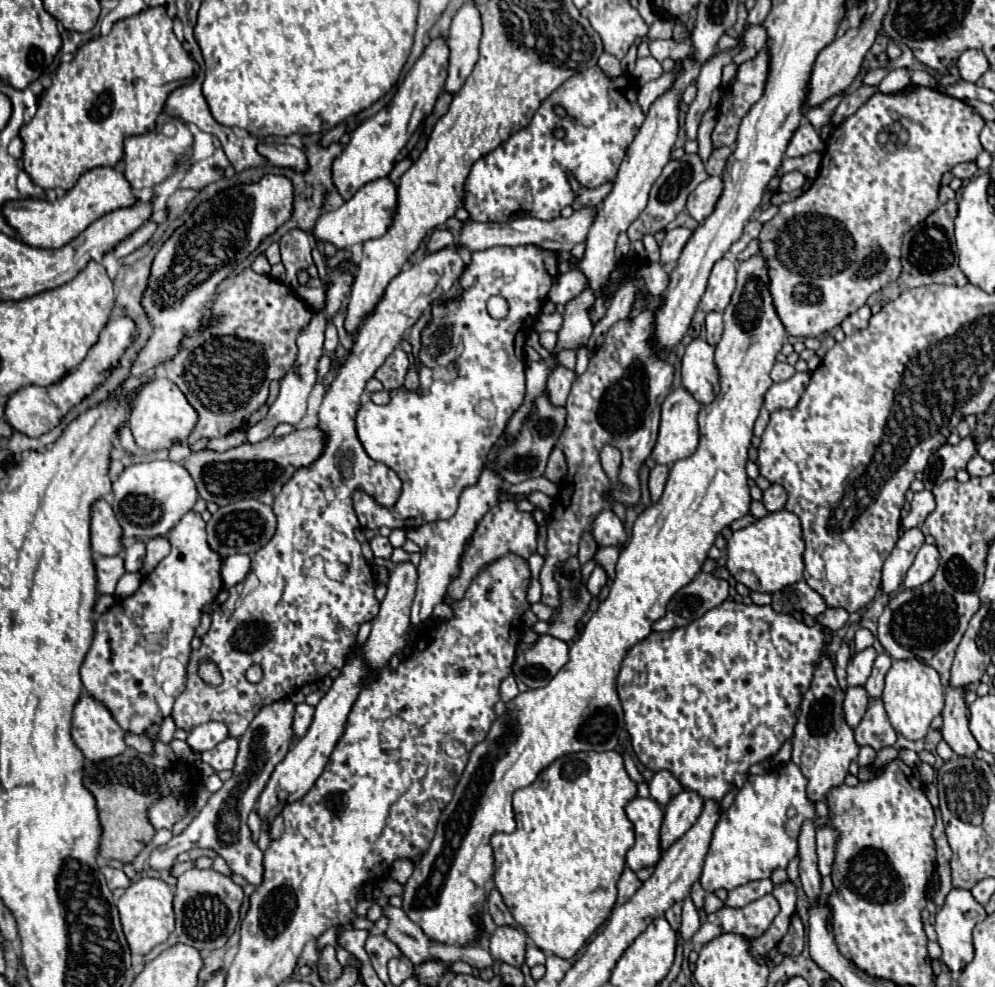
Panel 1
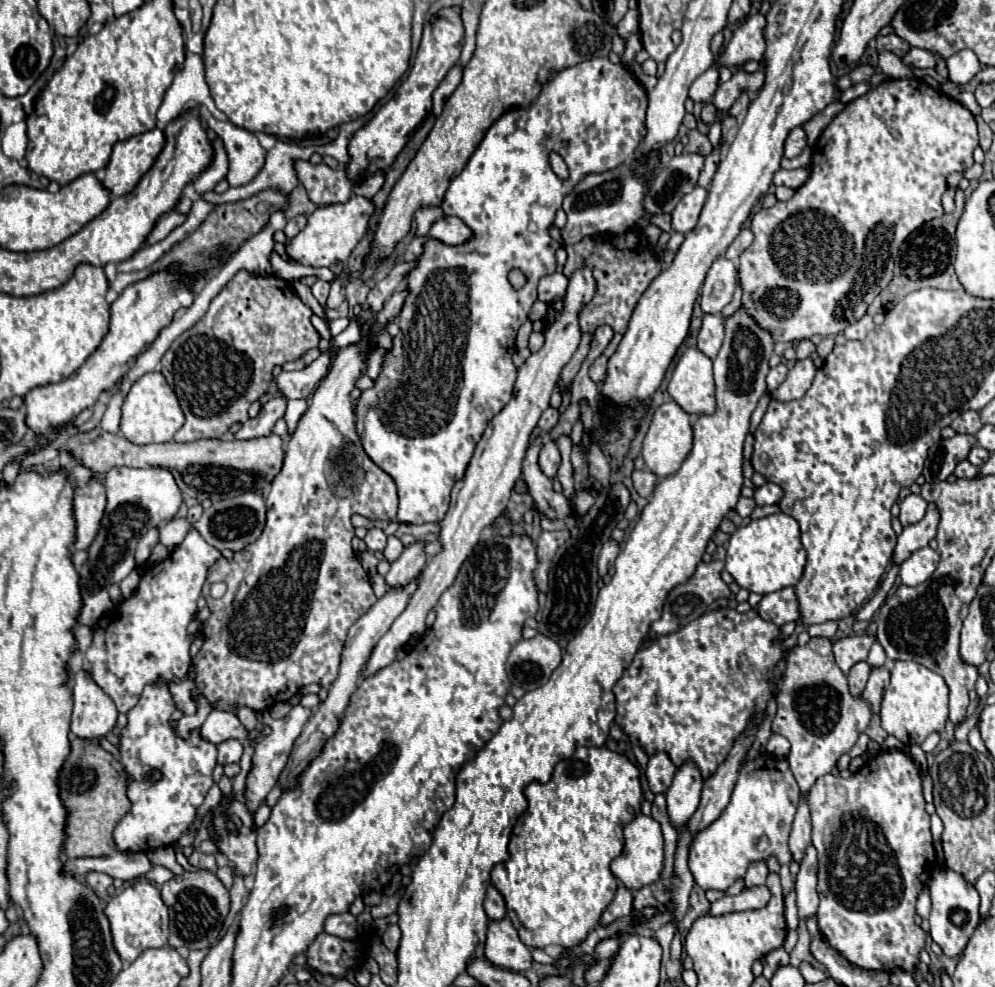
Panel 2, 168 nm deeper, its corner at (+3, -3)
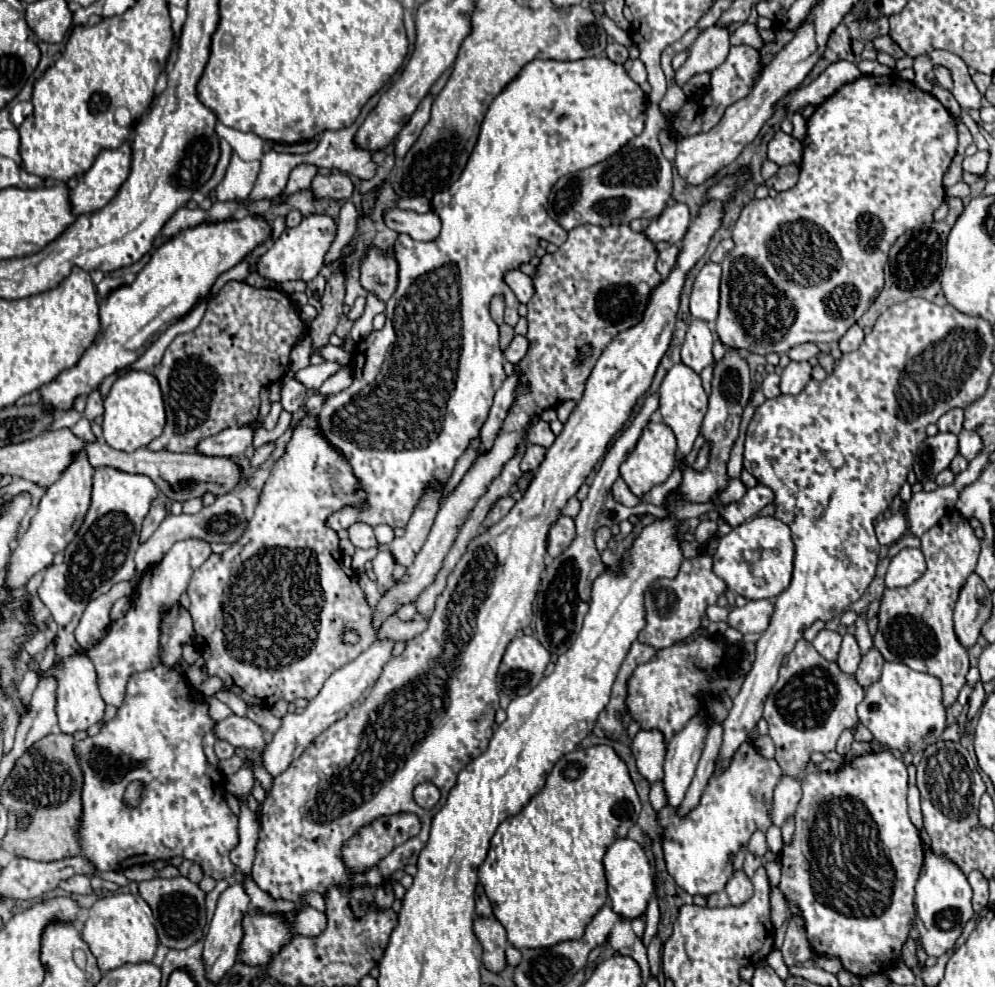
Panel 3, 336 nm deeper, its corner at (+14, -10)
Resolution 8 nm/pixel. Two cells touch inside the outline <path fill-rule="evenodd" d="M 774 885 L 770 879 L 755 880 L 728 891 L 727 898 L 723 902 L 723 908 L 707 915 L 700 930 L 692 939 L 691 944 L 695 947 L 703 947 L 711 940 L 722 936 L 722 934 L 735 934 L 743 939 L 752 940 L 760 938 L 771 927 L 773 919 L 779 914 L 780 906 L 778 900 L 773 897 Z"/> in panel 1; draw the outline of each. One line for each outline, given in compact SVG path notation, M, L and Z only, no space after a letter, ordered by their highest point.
M770 879L755 880L728 891L727 898L723 902L726 908L744 908L747 904L751 904L754 900L759 900L767 893L772 893L774 885Z
M767 893L744 908L723 907L707 915L707 921L702 923L691 944L700 948L722 934L735 934L750 941L760 938L771 927L779 911L779 902L773 893Z

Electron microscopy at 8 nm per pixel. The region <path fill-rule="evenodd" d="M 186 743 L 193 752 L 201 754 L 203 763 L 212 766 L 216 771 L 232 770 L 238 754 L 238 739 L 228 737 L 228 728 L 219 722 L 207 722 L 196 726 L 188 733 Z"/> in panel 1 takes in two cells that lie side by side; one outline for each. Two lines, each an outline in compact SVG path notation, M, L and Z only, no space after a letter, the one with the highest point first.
M207 722L196 726L188 733L186 743L193 752L206 752L212 750L221 742L228 738L228 728L219 722Z
M225 738L213 748L201 753L203 763L212 766L216 771L232 770L238 754L238 739Z

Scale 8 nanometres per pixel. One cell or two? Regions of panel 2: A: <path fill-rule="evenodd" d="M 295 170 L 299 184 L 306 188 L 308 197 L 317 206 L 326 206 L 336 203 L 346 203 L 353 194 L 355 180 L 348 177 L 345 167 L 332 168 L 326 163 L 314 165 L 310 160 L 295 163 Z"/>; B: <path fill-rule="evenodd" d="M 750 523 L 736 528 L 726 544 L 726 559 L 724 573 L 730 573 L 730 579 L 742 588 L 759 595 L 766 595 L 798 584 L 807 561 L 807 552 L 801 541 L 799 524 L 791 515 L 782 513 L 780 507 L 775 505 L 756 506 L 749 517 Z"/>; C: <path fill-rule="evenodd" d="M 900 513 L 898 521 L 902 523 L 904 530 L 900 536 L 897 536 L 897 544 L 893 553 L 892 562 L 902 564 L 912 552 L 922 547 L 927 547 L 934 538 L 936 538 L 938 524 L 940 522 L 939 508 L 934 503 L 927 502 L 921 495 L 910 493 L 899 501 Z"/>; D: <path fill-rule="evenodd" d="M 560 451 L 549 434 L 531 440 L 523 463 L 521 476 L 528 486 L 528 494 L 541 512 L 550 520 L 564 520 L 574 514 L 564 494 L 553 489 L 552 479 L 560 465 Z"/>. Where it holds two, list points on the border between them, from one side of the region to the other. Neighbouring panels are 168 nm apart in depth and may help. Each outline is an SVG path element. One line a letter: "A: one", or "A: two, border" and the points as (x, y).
A: one
B: two, border (780, 512), (774, 512), (751, 520)
C: two, border (928, 502), (923, 517), (904, 528)
D: two, border (543, 436), (538, 451), (537, 465), (551, 480)

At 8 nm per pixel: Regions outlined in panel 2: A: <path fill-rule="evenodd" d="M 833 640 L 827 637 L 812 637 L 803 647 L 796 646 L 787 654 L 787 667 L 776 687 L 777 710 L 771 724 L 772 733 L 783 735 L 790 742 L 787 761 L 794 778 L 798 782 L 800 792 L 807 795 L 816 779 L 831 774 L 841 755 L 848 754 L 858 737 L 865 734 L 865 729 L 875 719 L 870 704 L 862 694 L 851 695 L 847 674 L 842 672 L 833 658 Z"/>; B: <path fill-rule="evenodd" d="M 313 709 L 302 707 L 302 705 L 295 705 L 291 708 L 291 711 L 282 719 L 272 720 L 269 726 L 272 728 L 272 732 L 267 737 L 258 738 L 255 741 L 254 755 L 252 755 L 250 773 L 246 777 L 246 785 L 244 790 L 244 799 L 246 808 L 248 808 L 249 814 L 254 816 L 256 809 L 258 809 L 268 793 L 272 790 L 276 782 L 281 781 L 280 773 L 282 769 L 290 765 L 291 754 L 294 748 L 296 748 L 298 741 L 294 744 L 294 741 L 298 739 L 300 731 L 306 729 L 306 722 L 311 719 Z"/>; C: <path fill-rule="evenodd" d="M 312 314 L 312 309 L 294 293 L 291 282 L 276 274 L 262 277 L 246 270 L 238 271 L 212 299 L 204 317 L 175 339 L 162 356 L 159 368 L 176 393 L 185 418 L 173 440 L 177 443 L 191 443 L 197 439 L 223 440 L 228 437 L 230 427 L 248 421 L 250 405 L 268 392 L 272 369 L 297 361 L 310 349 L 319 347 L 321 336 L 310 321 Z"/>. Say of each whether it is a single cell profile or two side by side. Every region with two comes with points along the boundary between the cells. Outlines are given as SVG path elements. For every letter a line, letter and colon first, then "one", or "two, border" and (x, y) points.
A: one
B: one
C: one

